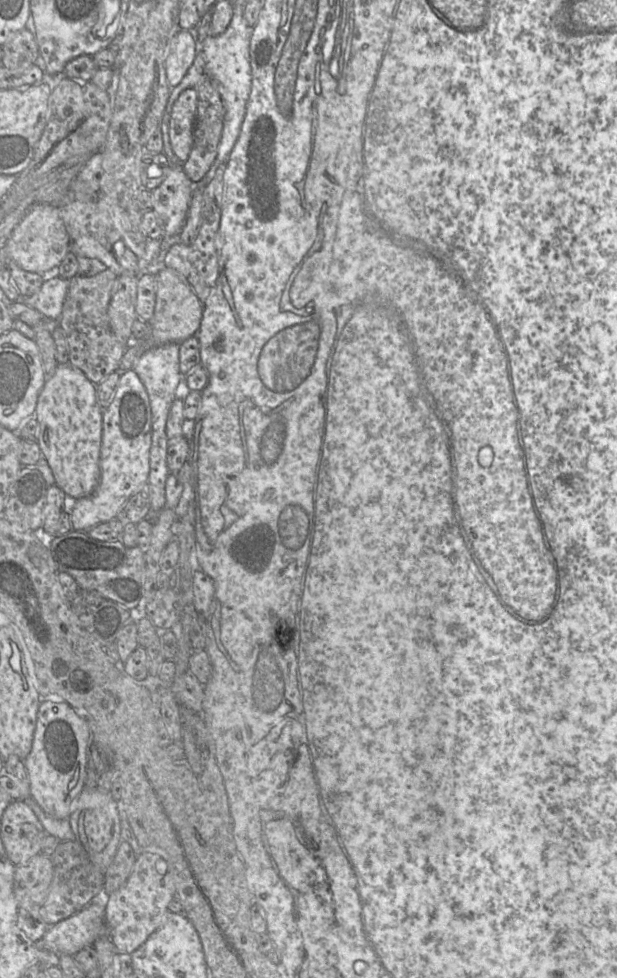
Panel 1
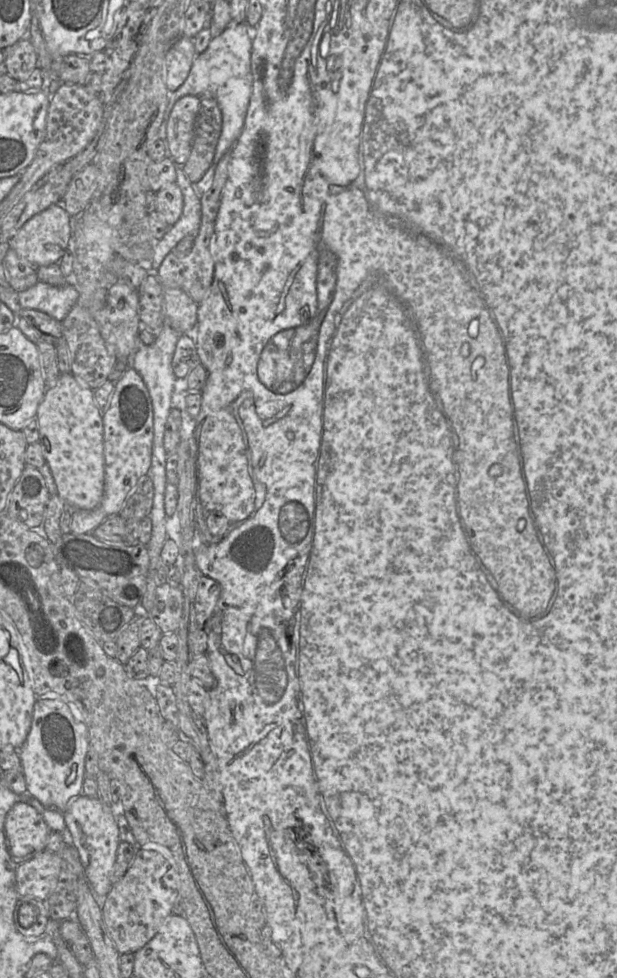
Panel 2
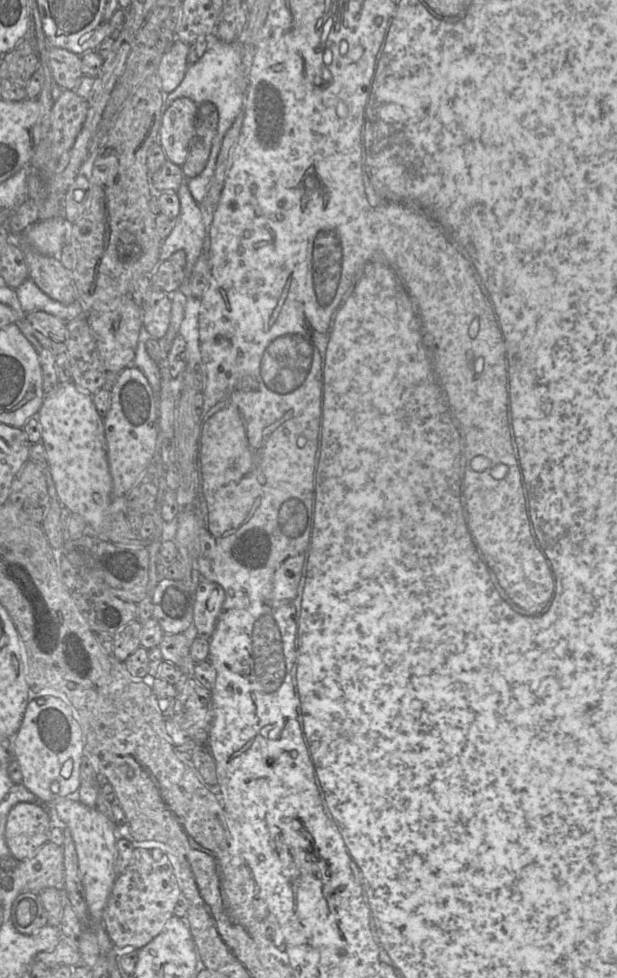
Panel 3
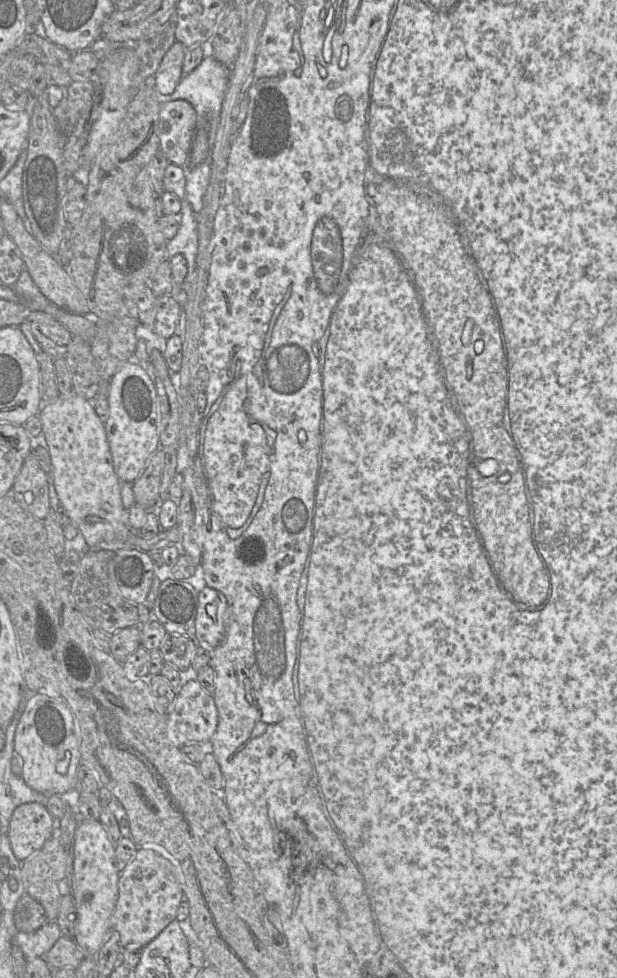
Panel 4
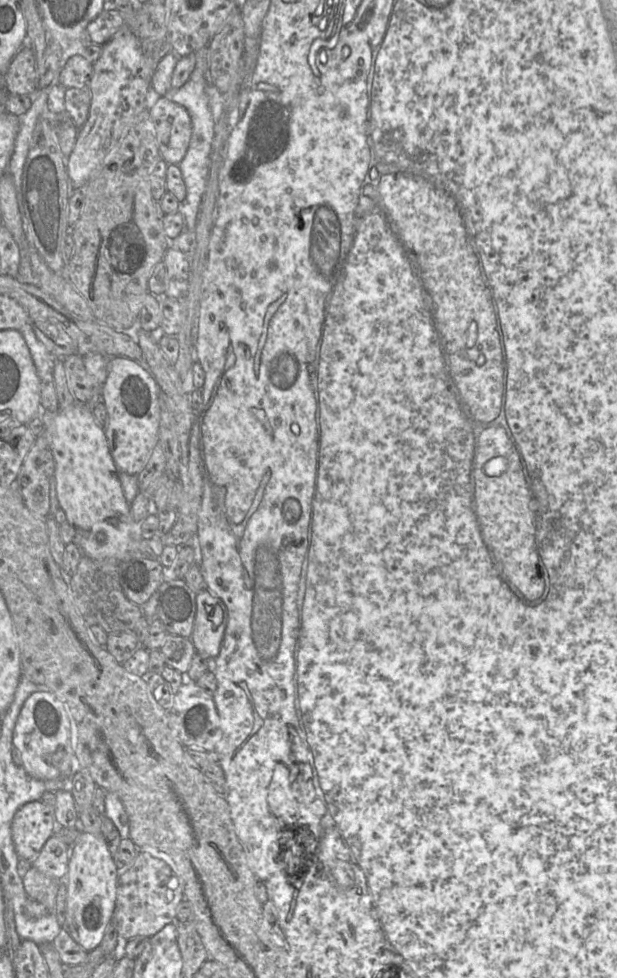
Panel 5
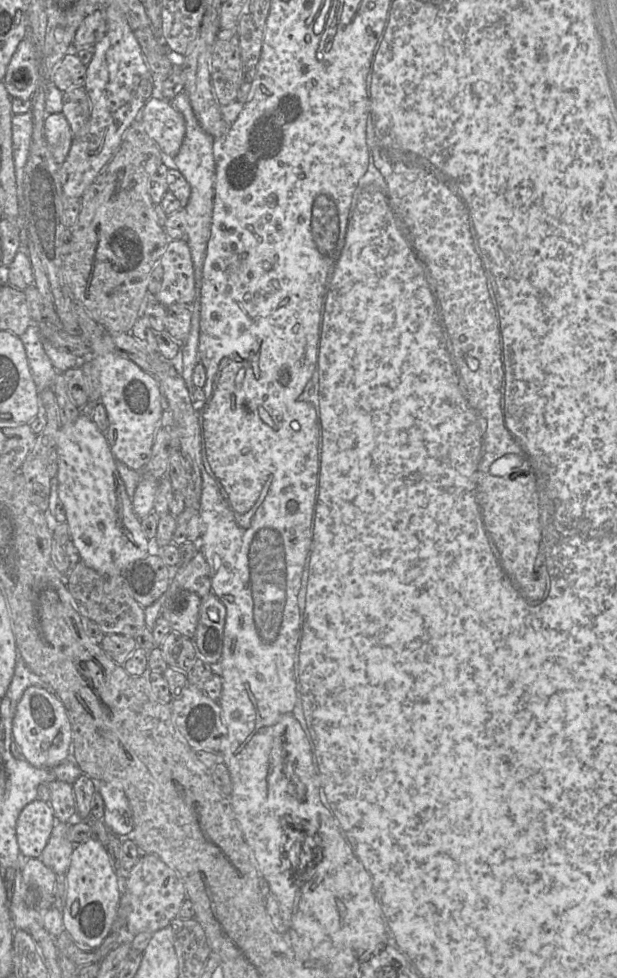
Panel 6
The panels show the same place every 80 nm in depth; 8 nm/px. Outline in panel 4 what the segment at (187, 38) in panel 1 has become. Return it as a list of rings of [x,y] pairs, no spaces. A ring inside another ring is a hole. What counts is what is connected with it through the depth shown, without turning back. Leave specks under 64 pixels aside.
[[[175,41],[164,55],[155,75],[155,89],[163,96],[174,92],[181,81],[182,65],[187,48]]]

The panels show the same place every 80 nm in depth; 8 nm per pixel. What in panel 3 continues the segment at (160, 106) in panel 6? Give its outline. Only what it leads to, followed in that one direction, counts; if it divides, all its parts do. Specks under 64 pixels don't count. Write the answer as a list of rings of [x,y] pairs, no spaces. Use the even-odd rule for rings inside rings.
[[[181,97],[167,107],[161,118],[158,142],[166,158],[182,166],[188,156],[194,136],[198,106],[189,98]]]

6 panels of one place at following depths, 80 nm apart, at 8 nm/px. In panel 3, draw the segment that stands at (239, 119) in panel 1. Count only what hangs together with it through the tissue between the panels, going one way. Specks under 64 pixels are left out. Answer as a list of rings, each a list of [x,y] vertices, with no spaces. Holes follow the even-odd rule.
[[[213,33],[206,36],[206,41],[208,44],[206,52],[196,63],[188,65],[182,82],[174,91],[166,93],[167,95],[165,95],[163,104],[164,112],[174,100],[186,97],[194,101],[197,105],[200,105],[203,102],[211,102],[218,110],[219,121],[217,132],[213,138],[207,164],[199,175],[194,178],[185,179],[193,199],[199,204],[204,199],[214,176],[216,161],[224,136],[234,123],[236,117],[243,112],[249,84],[246,76],[246,68],[242,62],[243,46],[241,44],[241,39],[233,43],[225,43],[220,41]]]

